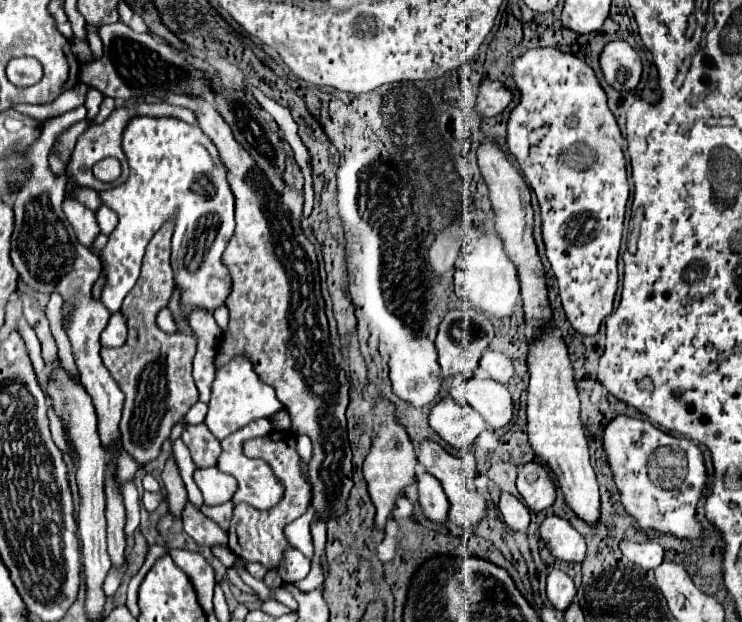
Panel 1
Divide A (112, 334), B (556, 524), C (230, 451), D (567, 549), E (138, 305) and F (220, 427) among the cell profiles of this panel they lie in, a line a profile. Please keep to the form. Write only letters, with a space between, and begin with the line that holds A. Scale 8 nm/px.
A
B D
C
E
F

